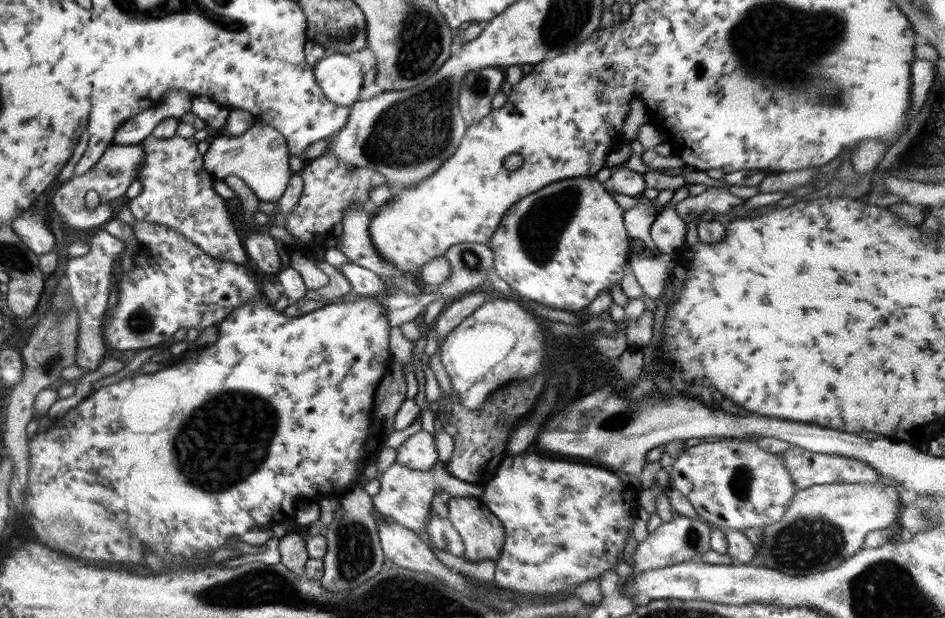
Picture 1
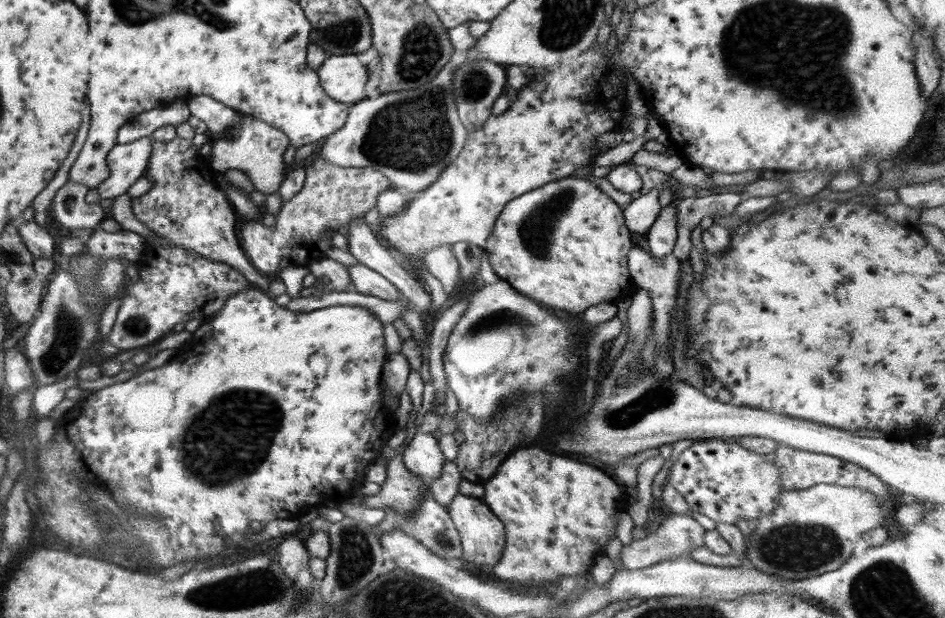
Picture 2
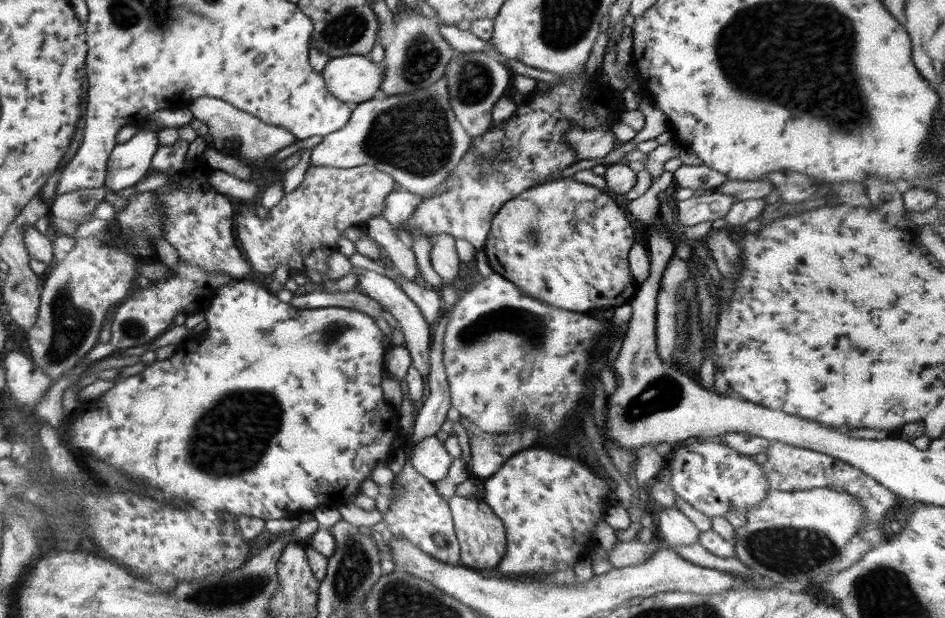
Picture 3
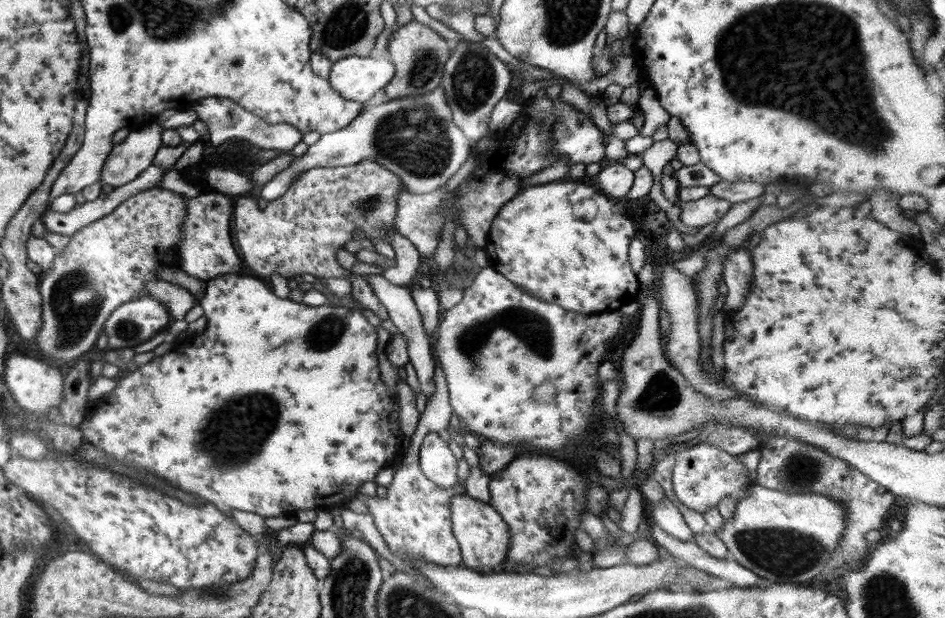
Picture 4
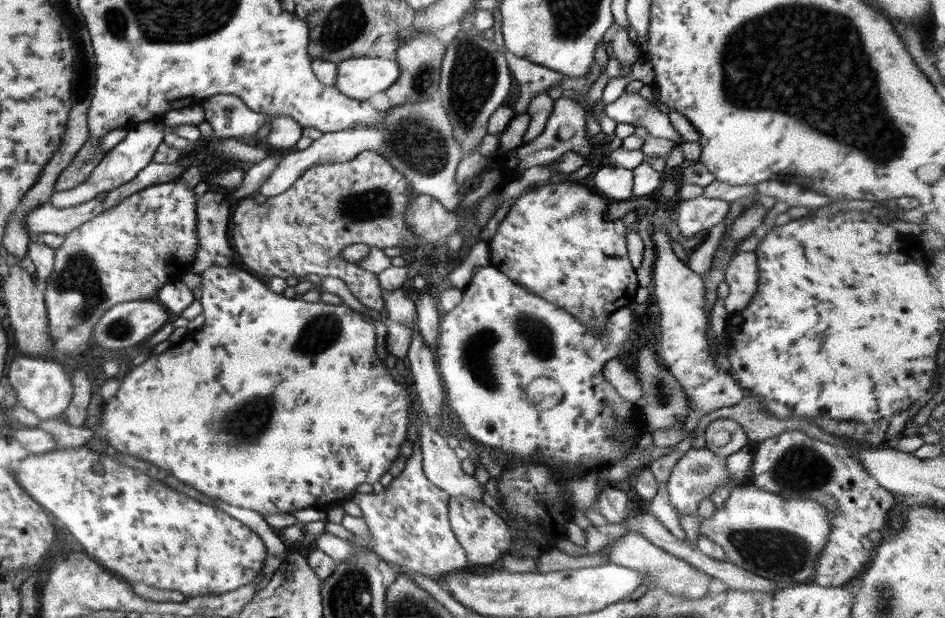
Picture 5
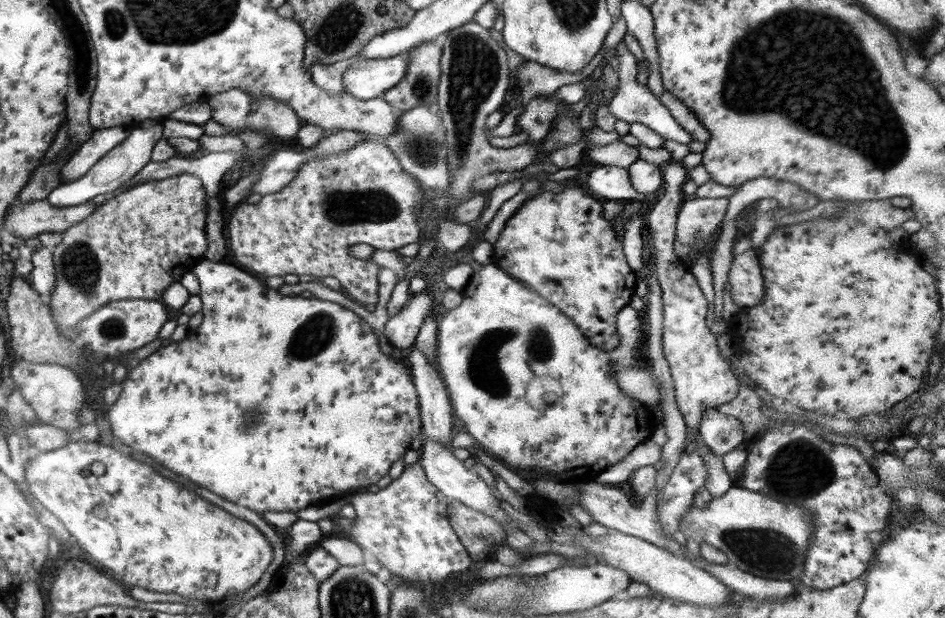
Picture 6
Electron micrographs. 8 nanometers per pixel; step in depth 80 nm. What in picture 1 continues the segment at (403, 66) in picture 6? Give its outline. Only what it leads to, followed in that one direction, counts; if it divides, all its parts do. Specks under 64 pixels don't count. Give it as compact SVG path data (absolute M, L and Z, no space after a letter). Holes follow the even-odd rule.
M328 53L313 66L313 73L330 102L351 107L358 101L364 82L358 61L348 55Z

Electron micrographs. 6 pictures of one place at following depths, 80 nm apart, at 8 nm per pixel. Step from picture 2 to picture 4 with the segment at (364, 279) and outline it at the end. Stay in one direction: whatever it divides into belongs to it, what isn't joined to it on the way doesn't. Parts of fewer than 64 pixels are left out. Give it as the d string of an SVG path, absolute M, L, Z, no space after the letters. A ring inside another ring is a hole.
M368 274L365 275L365 278L367 278L368 284L372 287L378 300L386 307L389 318L398 329L398 333L402 334L402 337L406 339L409 362L416 371L419 380L420 402L421 404L424 404L427 400L432 398L432 394L434 394L434 390L436 390L433 379L433 374L436 370L436 361L434 361L434 346L431 345L428 340L429 336L424 332L424 328L422 328L423 322L420 318L420 313L417 309L415 300L410 294L407 286L396 286L389 280L386 280L386 277L382 274Z

